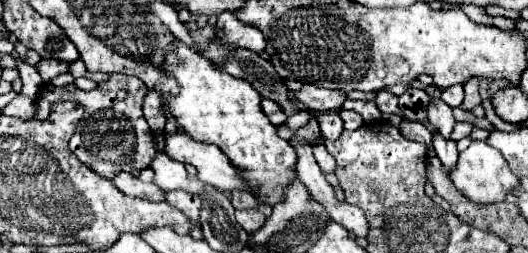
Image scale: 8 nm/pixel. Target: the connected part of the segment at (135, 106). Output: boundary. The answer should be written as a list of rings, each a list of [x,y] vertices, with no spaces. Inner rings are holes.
[[[111,74],[109,80],[101,82],[97,88],[91,92],[79,90],[75,84],[67,84],[61,88],[55,88],[51,84],[45,84],[37,96],[37,108],[35,108],[35,118],[45,120],[49,112],[49,104],[57,100],[77,100],[85,106],[85,116],[79,120],[75,134],[69,140],[69,150],[91,170],[95,170],[99,176],[111,180],[113,176],[121,172],[129,172],[139,176],[141,170],[145,170],[151,160],[155,158],[157,150],[153,146],[153,132],[143,118],[143,100],[147,94],[147,86],[135,78],[135,76],[125,76],[125,74]],[[111,88],[137,88],[129,90],[129,94],[123,100],[113,100],[111,102]]]

